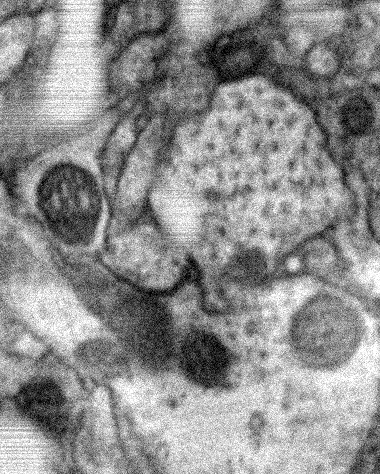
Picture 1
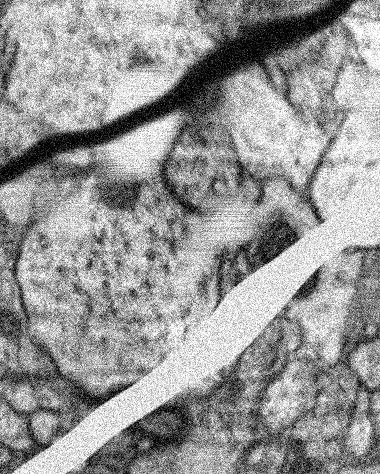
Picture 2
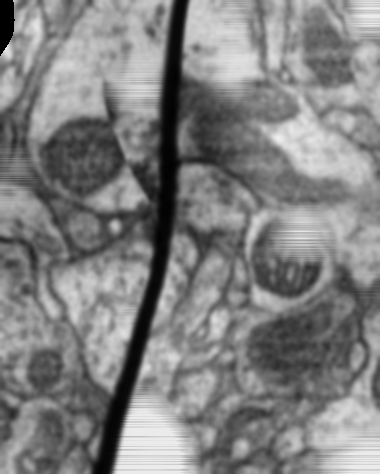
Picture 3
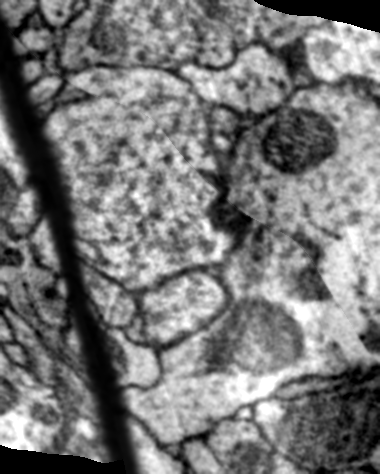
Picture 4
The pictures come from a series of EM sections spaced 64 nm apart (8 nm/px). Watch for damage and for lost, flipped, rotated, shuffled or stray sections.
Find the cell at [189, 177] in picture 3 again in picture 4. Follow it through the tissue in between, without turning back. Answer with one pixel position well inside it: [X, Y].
[183, 304]

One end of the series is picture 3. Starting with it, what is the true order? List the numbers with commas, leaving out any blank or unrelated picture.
3, 1, 4, 2

